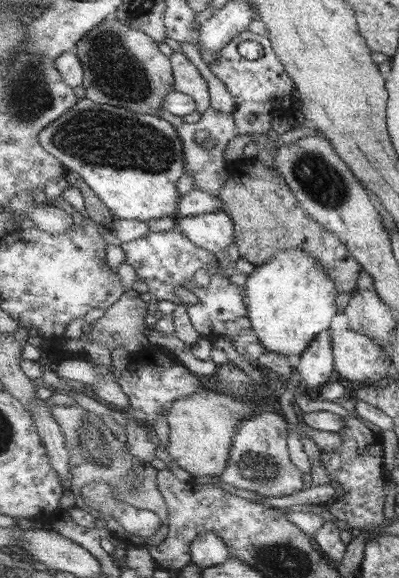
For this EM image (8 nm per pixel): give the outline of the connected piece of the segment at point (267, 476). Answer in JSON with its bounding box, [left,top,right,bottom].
[220,408,312,498]

